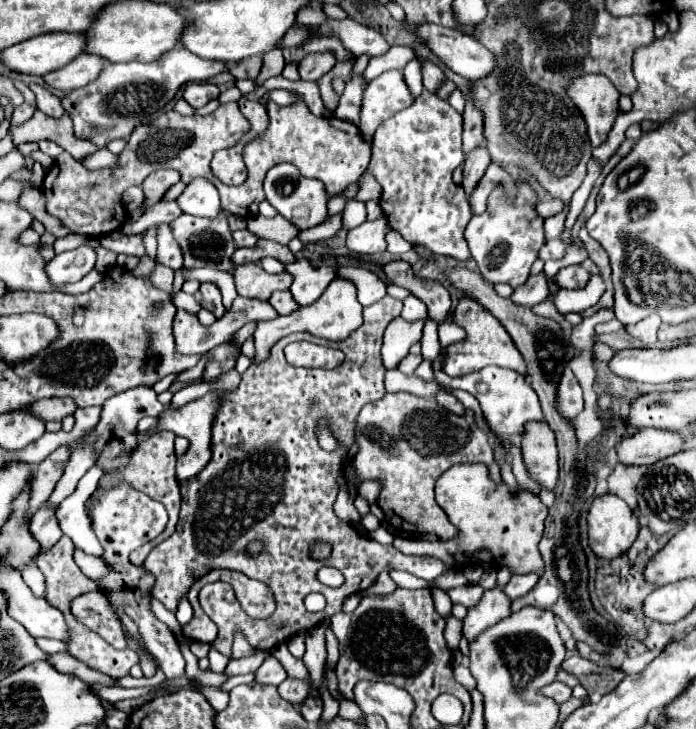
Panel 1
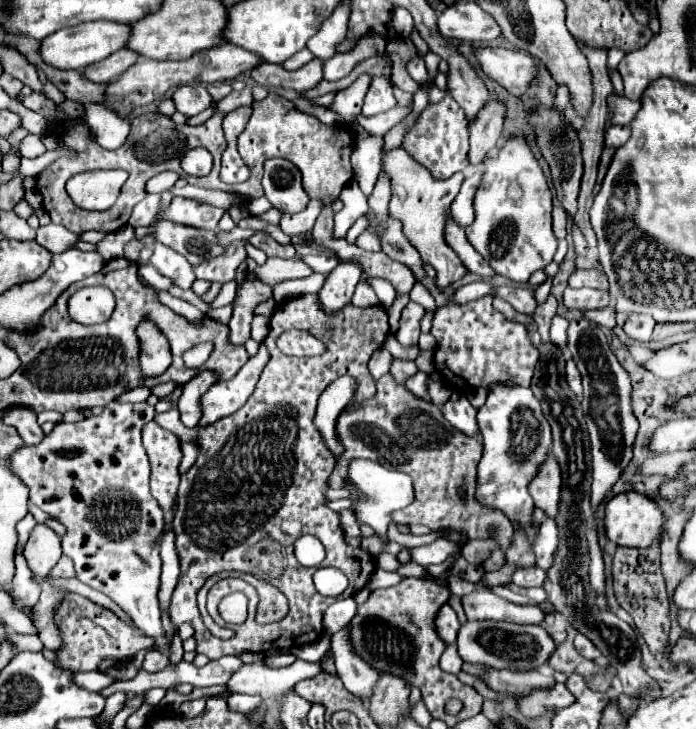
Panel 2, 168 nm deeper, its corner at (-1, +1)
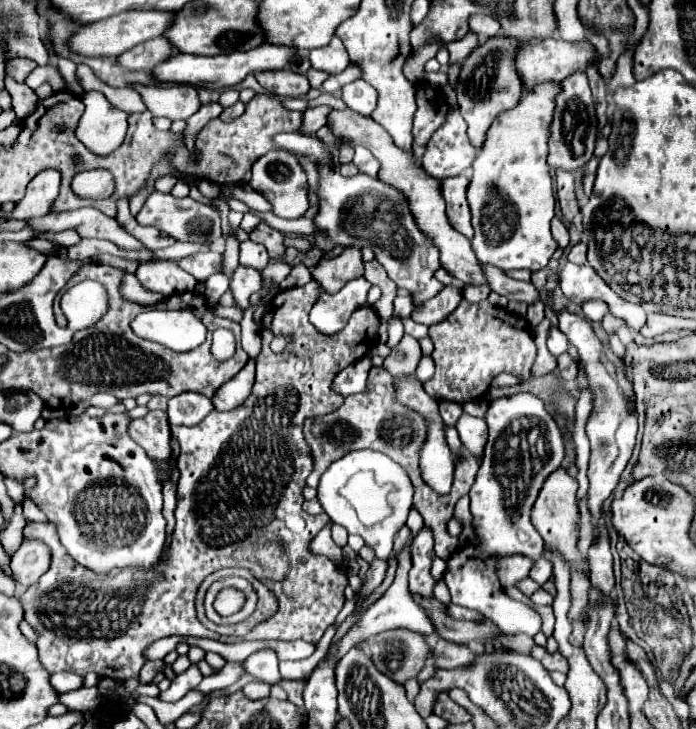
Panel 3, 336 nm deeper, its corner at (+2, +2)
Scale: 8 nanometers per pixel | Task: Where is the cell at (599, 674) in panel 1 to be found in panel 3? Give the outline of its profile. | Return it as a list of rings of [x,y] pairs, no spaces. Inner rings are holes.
[[[534,645],[532,647],[532,657],[538,659],[546,671],[560,671],[560,673],[568,673],[568,661],[560,655],[560,653],[548,653],[544,647]]]

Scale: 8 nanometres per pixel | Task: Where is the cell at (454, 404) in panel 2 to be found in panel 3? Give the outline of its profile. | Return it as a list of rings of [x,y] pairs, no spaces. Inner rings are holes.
[[[462,415],[460,421],[456,423],[456,429],[460,433],[460,441],[462,445],[478,459],[484,453],[484,445],[486,445],[486,435],[488,435],[488,427],[484,419],[476,419],[470,415]]]

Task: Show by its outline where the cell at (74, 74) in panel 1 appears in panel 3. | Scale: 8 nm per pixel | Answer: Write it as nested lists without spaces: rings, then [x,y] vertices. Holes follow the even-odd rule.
[[[156,37],[122,53],[118,57],[118,63],[128,69],[154,69],[158,63],[164,63],[166,59],[170,59],[172,53],[174,53],[174,47],[170,47],[170,41],[164,37]]]

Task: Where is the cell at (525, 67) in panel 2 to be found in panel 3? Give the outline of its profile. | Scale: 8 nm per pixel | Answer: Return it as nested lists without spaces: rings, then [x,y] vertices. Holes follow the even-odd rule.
[[[536,39],[534,43],[528,43],[516,57],[516,67],[522,75],[522,81],[526,87],[532,87],[536,83],[544,83],[544,81],[562,81],[572,73],[578,71],[586,71],[588,65],[598,61],[598,51],[592,43],[584,41],[584,43],[570,43],[564,39]]]

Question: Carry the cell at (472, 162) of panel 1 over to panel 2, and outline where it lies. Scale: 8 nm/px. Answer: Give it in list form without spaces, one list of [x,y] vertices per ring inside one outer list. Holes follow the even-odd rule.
[[[491,100],[475,118],[471,124],[471,148],[469,148],[469,164],[481,164],[487,154],[497,146],[497,140],[501,136],[503,128],[503,118],[505,118],[505,108]]]

